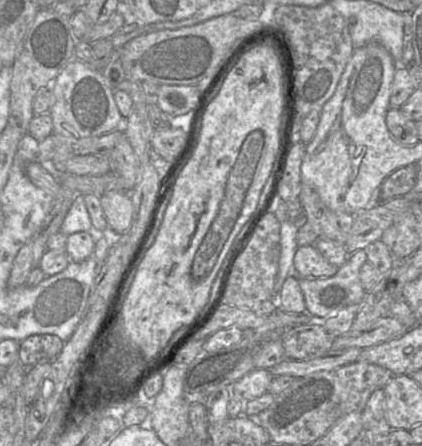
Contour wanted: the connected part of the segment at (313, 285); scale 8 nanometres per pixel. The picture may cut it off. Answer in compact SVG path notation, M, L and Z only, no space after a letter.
M361 249L350 254L331 277L300 278L306 311L322 323L344 307L361 304L366 291L360 281L360 270L366 262L366 252Z

